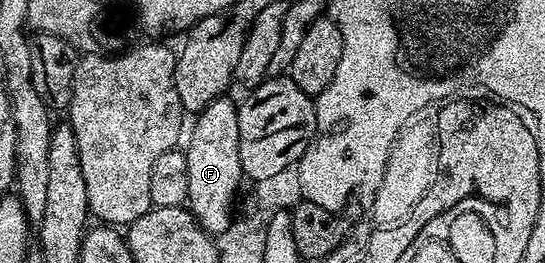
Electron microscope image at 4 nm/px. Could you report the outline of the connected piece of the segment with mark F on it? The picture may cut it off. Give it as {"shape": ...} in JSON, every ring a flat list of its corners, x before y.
{"shape":[[222,96,210,104,207,109,200,111,193,122,193,131,188,131,187,142,184,147,185,159,187,160,187,192,189,200,187,208,197,218,208,234,221,235,235,221,233,214,233,201,237,198,237,189,243,183,241,173,241,161,239,160,239,116,237,115,238,103,232,102,229,96]]}

